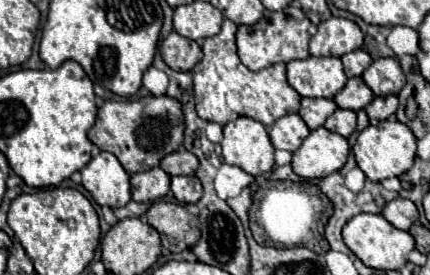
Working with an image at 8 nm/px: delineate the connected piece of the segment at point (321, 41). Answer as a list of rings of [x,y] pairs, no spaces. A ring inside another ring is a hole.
[[[329,17],[317,25],[317,33],[311,37],[309,53],[313,57],[341,57],[363,45],[363,31],[357,23],[341,17]]]

